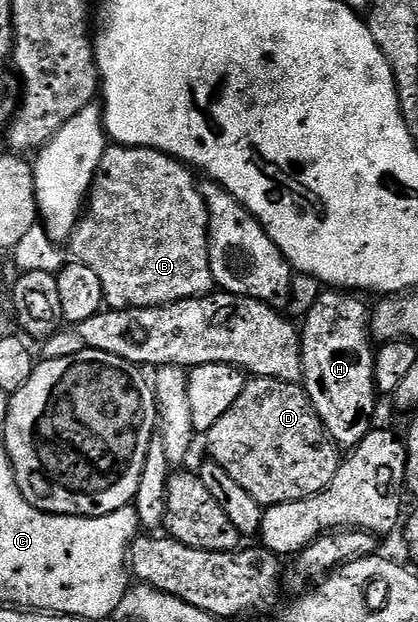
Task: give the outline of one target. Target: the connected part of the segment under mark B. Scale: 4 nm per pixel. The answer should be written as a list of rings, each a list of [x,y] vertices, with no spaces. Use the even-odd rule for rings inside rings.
[[[110,144],[106,148],[103,159],[99,163],[97,173],[93,176],[93,188],[89,190],[87,208],[83,216],[77,222],[71,238],[73,253],[80,264],[91,267],[95,275],[99,275],[99,283],[103,283],[103,295],[105,305],[111,309],[146,309],[156,305],[171,305],[176,301],[185,301],[188,297],[203,297],[206,293],[212,293],[215,282],[211,275],[211,259],[209,258],[209,212],[205,206],[205,194],[193,182],[193,177],[182,162],[177,158],[161,153],[157,149],[144,149],[143,147],[127,147],[126,145]]]

